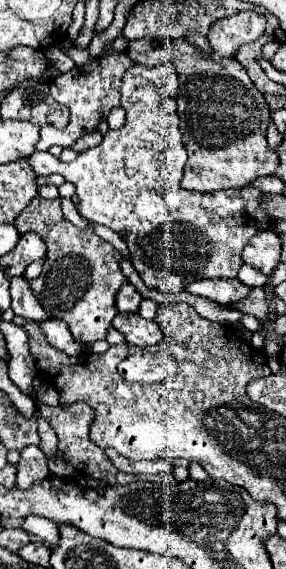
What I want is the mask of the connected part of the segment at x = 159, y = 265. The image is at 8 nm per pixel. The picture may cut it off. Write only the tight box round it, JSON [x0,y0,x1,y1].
[29,63,269,293]

